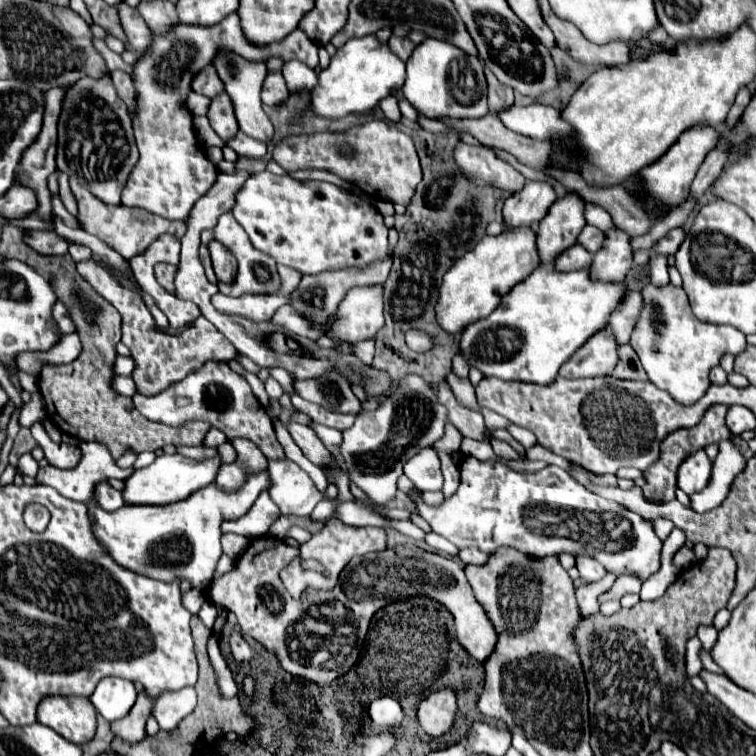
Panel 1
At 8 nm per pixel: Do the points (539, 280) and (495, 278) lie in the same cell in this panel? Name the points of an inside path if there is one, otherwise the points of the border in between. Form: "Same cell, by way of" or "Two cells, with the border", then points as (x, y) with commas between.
Two cells, with the border (463, 332), (468, 325), (490, 315), (499, 305), (502, 297), (507, 295), (516, 285), (525, 281), (541, 264)

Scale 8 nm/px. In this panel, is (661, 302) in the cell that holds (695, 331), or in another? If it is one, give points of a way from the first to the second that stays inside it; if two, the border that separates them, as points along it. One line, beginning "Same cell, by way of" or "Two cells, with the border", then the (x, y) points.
Same cell, by way of (685, 331)

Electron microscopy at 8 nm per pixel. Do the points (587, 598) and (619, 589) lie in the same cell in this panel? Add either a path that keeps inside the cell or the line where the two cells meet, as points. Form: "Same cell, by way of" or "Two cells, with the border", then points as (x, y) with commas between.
Two cells, with the border (601, 605), (599, 603), (599, 597), (602, 594), (607, 593), (614, 586), (614, 583), (616, 582), (618, 576)

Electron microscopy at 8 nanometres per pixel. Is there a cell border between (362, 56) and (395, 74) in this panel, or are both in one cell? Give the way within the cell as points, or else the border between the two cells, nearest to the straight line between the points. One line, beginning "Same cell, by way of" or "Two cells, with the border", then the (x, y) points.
Same cell, by way of (379, 59)

